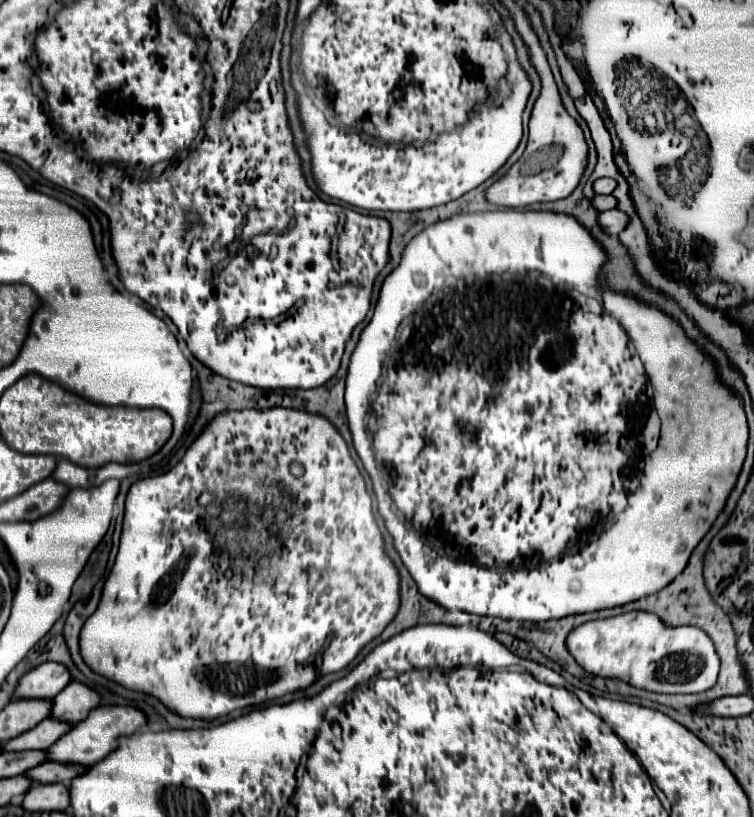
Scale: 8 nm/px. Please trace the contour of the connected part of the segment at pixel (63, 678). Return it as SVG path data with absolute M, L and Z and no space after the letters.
M45 662L27 672L15 690L15 698L49 698L53 700L71 682L69 670L59 662Z

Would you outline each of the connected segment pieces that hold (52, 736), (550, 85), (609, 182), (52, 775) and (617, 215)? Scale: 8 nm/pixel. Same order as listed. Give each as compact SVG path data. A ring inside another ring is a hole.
M47 718L35 728L23 732L21 736L9 740L3 744L3 750L47 750L51 744L55 744L61 736L65 736L73 724L57 720L57 718Z
M527 24L527 34L523 38L531 50L533 64L541 74L543 90L531 112L527 150L523 152L521 160L507 172L507 176L497 180L487 190L487 200L501 208L527 208L537 202L551 202L551 200L569 196L583 178L583 172L587 166L587 154L589 154L585 134L583 134L581 126L577 124L577 120L573 116L569 116L567 108L563 106L559 88L555 84L555 78L553 78L549 62L547 62L547 54L541 48L539 38L531 30L529 24Z
M601 178L593 184L593 190L597 194L611 194L615 188L617 188L617 182L613 178Z
M47 762L41 764L33 770L27 772L27 776L35 782L41 784L49 784L49 782L65 782L69 784L73 778L85 774L85 770L89 770L89 766L81 766L81 764L61 764L61 762Z
M613 208L613 210L607 210L607 212L601 212L599 214L599 224L603 226L603 230L607 234L621 234L627 224L629 224L629 216L625 216L625 212L621 212L619 208Z

